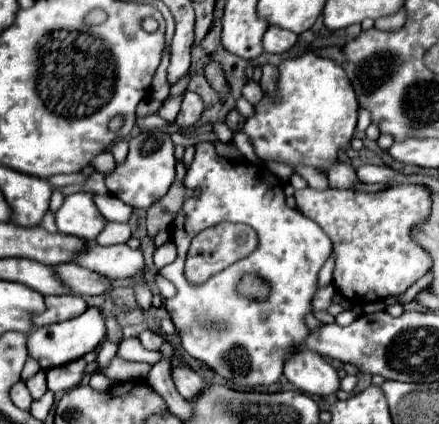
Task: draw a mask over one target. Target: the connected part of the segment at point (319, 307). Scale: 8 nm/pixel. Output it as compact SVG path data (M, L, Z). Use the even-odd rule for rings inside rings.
M332 283L328 287L324 287L324 289L318 289L316 295L314 295L314 299L312 299L312 309L314 311L328 311L332 315L338 315L342 311L342 307L332 303L334 295L336 295L336 289L334 289Z

